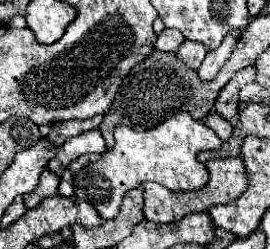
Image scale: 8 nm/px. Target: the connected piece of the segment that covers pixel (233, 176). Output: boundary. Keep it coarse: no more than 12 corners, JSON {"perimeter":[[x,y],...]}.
{"perimeter":[[240,157],[206,163],[198,191],[142,183],[144,217],[180,221],[238,199],[246,189]]}

